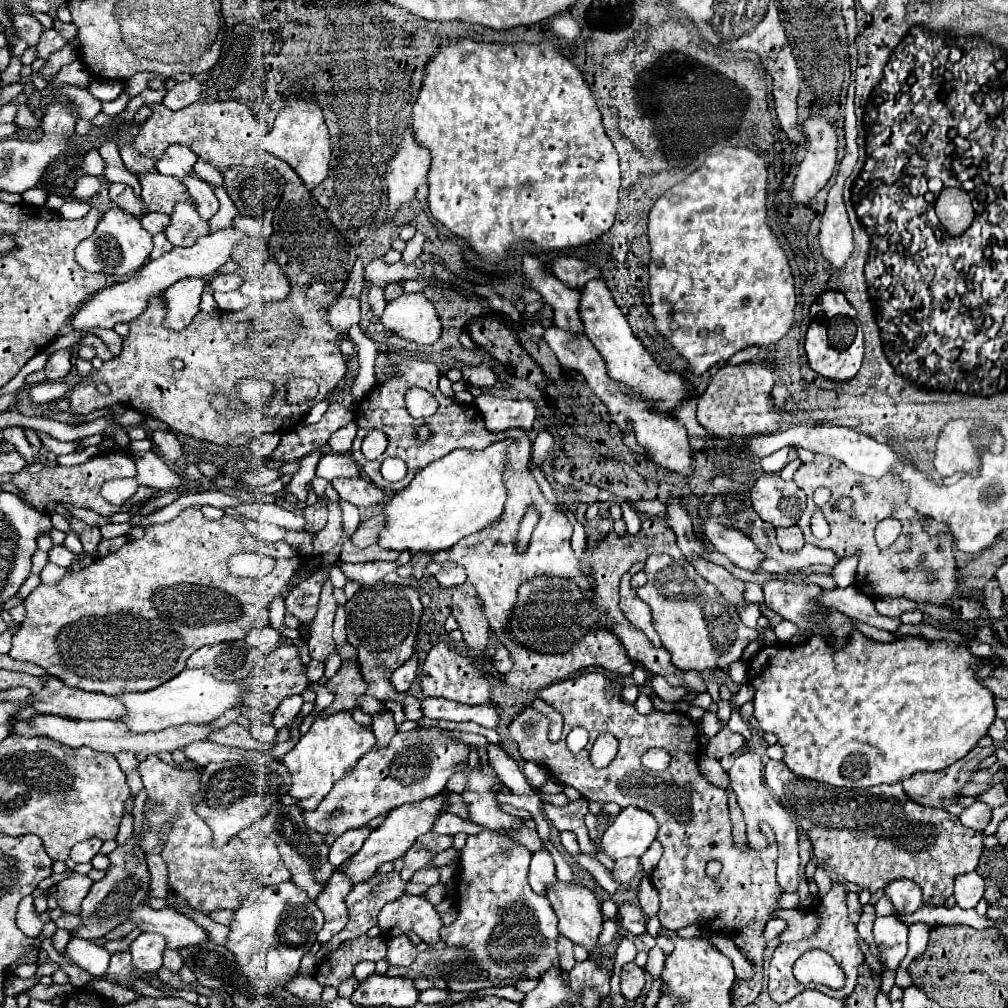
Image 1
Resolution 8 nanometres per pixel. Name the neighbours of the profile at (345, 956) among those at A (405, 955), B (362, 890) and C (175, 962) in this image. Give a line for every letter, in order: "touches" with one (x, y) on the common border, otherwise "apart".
A: touches (386, 948)
B: touches (341, 944)
C: apart

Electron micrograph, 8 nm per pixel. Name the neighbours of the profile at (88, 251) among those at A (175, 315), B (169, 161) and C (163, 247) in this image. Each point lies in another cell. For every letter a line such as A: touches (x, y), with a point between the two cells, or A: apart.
A: apart
B: apart
C: touches (152, 247)

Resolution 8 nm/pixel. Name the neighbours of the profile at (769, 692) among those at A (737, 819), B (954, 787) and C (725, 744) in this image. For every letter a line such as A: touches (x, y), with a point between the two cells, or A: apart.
A: apart
B: touches (942, 769)
C: apart

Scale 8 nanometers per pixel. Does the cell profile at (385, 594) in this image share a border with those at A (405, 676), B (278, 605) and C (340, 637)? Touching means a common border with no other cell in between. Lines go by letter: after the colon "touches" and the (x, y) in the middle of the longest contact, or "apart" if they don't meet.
A: touches (393, 672)
B: apart
C: touches (346, 623)

